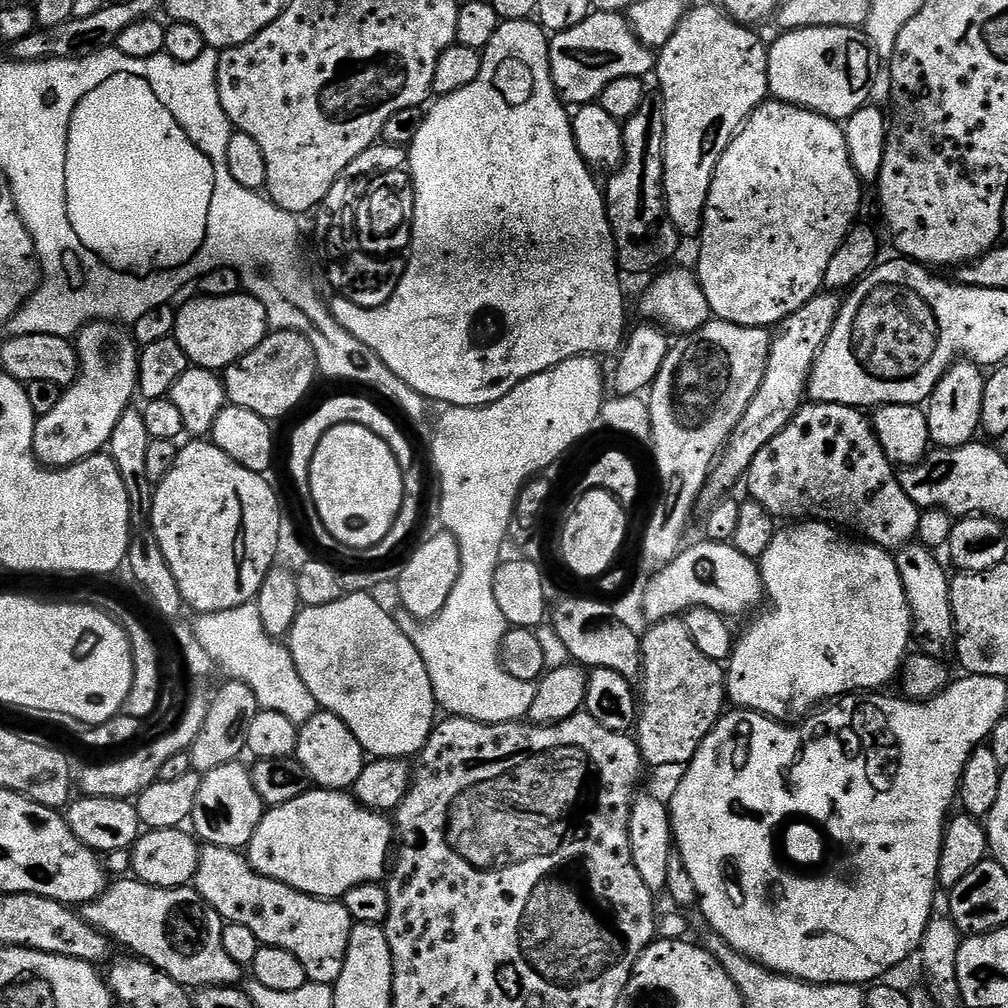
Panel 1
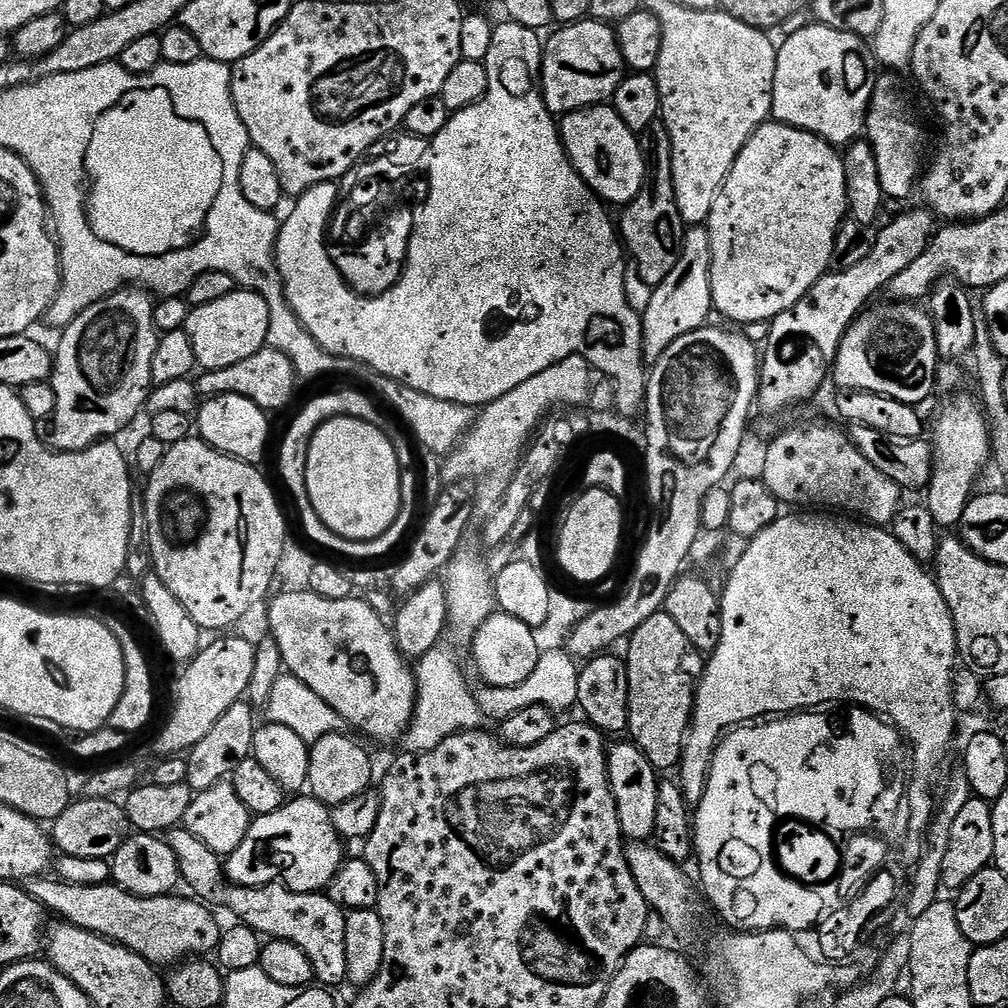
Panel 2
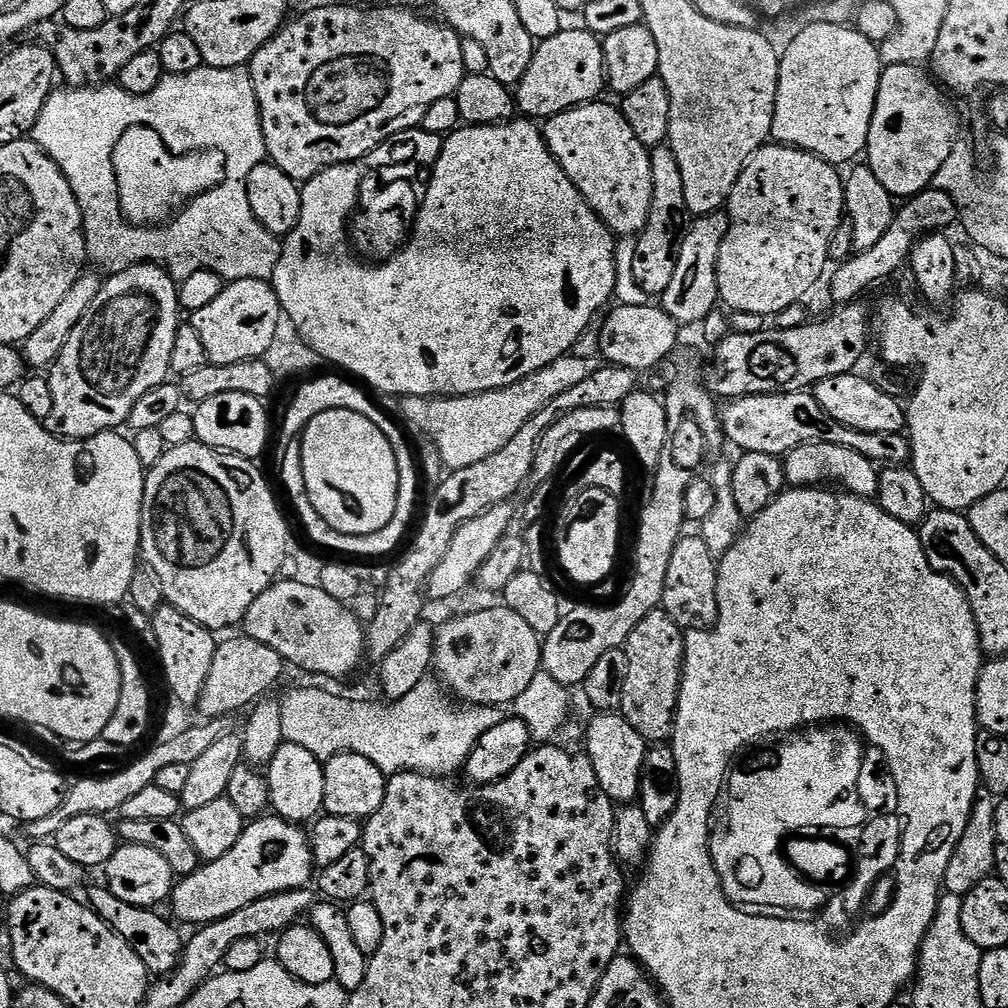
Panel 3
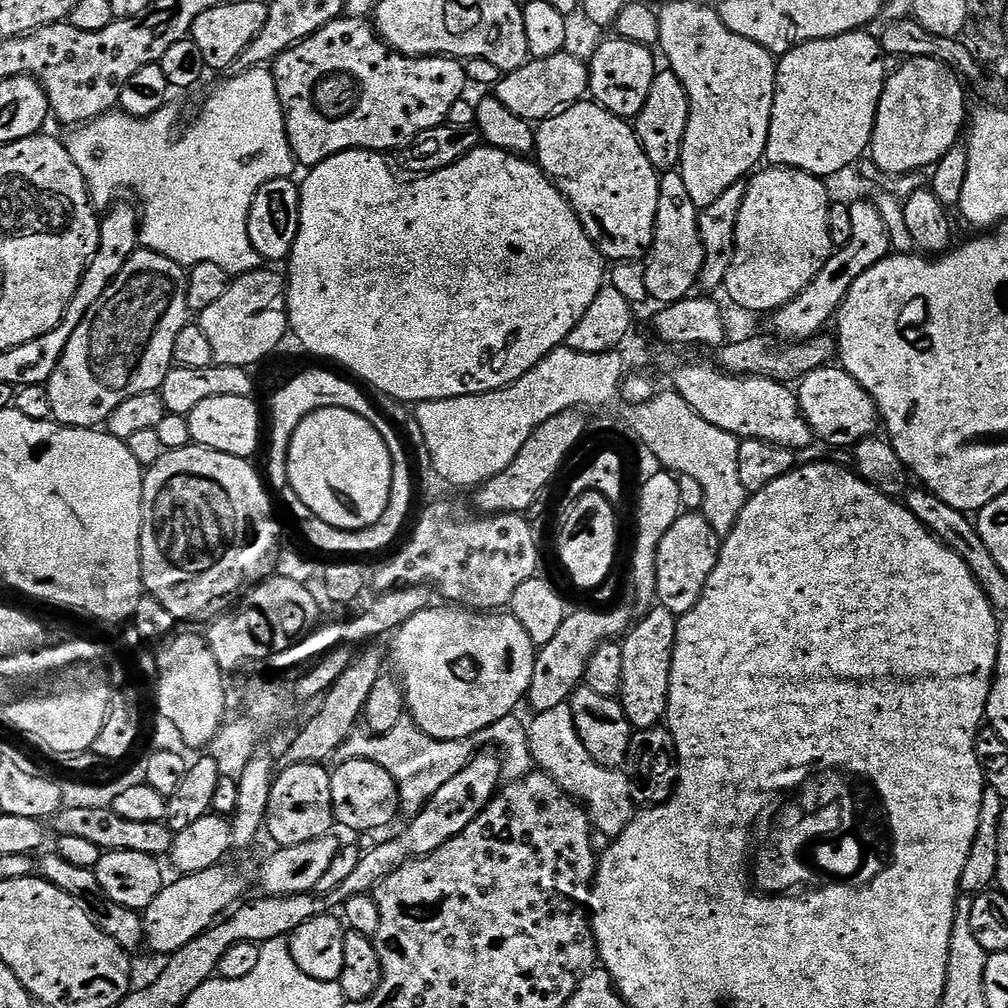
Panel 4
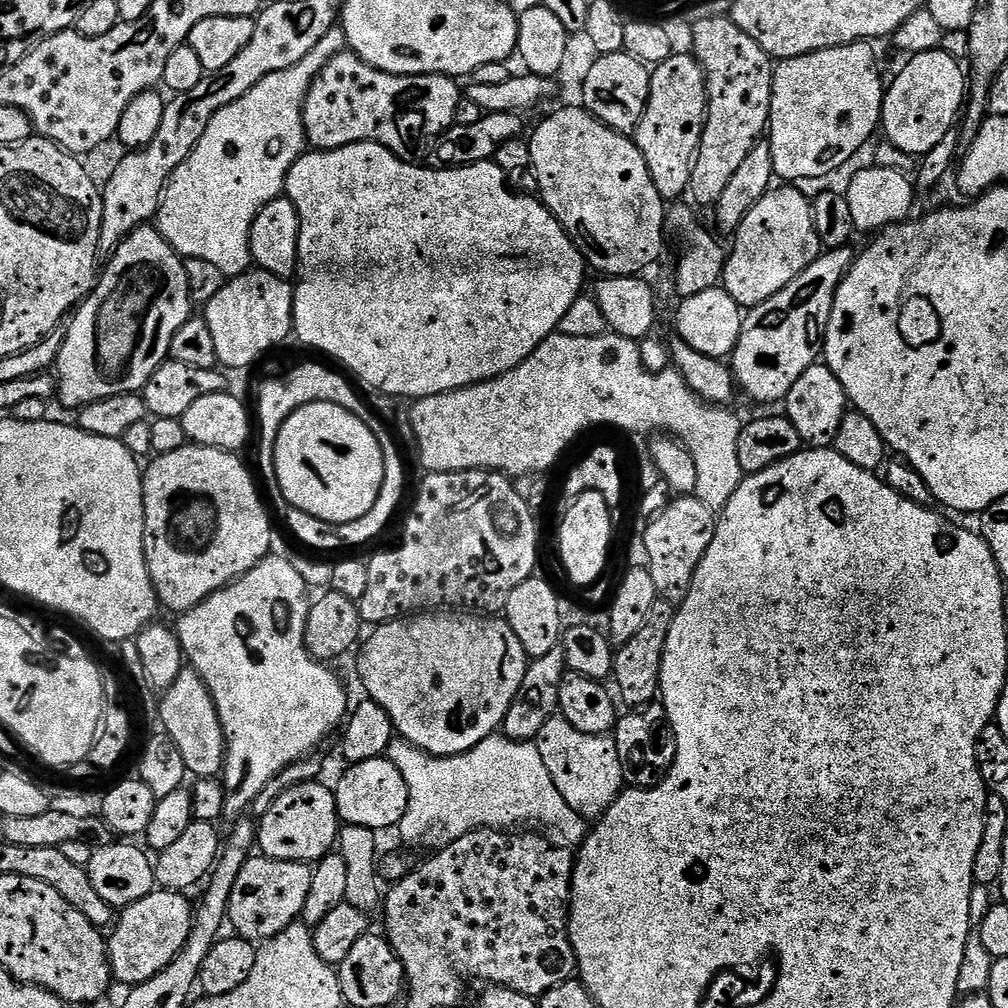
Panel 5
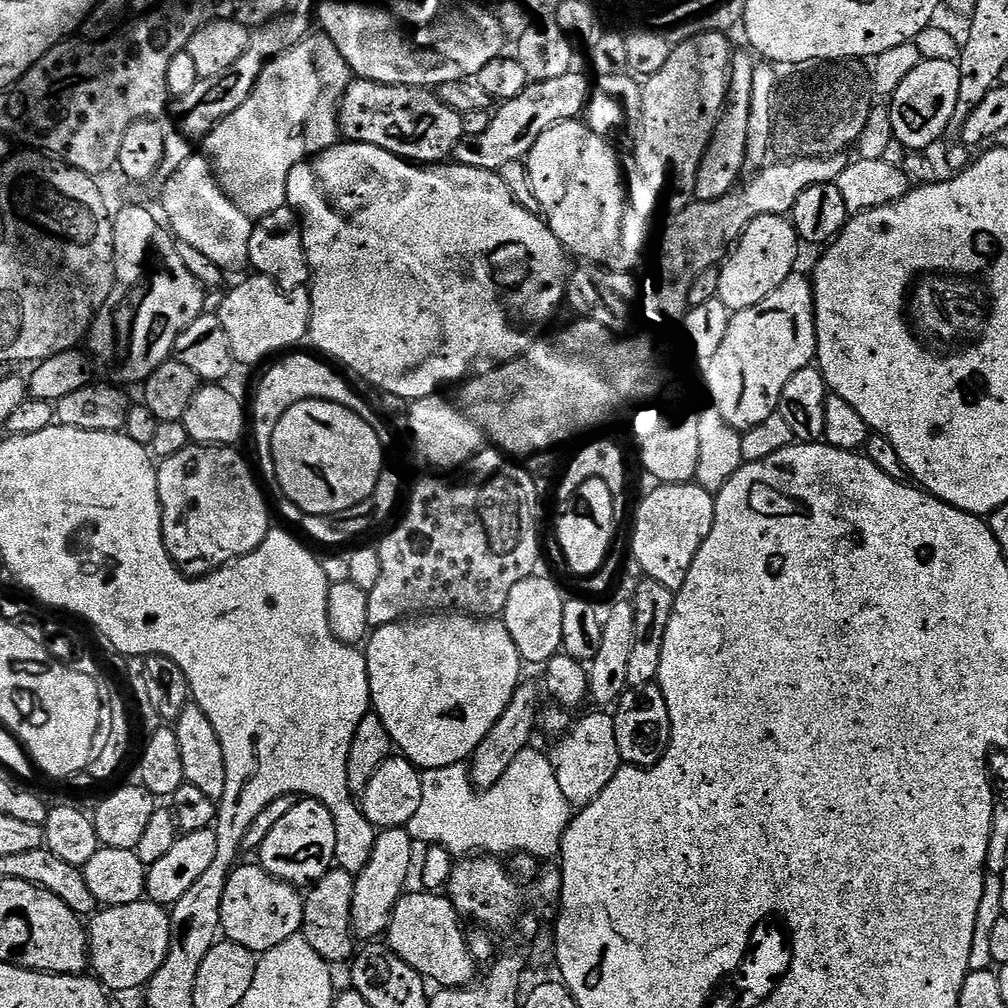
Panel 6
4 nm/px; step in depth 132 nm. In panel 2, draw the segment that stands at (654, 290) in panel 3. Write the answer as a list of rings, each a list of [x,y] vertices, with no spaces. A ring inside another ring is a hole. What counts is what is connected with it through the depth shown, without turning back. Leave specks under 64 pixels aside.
[[[657,122],[646,126],[646,130],[639,133],[640,149],[644,155],[644,181],[642,190],[638,190],[635,198],[623,209],[618,216],[618,235],[626,249],[627,255],[636,263],[635,275],[645,281],[646,284],[655,286],[661,284],[674,270],[674,266],[680,257],[680,241],[684,239],[686,225],[678,214],[678,206],[674,198],[674,178],[672,177],[672,147],[670,146],[670,134],[663,122]]]

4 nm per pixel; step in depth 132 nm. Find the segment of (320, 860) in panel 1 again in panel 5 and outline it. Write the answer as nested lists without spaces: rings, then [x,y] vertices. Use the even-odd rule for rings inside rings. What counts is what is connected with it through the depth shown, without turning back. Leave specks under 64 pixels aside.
[[[154,890],[146,898],[129,904],[119,913],[107,937],[108,961],[117,981],[135,986],[154,978],[184,949],[190,938],[194,919],[194,904],[183,892]]]

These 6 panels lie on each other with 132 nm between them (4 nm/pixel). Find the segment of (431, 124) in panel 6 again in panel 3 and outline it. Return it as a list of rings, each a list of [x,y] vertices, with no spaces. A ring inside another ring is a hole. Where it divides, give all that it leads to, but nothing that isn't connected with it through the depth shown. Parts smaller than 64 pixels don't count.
[[[328,4],[325,8],[312,8],[309,12],[301,14],[297,20],[289,19],[285,23],[284,27],[279,32],[275,32],[259,48],[251,60],[248,61],[246,67],[250,78],[254,82],[254,94],[256,95],[256,101],[260,107],[260,125],[262,126],[262,134],[264,135],[264,141],[266,142],[266,150],[268,151],[267,159],[271,163],[278,166],[278,170],[282,170],[282,174],[286,174],[291,180],[297,182],[307,182],[315,178],[322,170],[326,170],[330,166],[338,166],[339,164],[356,164],[357,162],[363,161],[364,157],[369,152],[373,152],[386,138],[390,138],[394,134],[398,134],[402,130],[410,130],[411,128],[419,128],[424,123],[426,118],[426,110],[430,110],[430,106],[434,106],[434,102],[438,102],[438,98],[446,98],[447,96],[455,96],[458,86],[462,82],[462,78],[466,75],[464,71],[464,63],[462,62],[462,46],[460,41],[462,39],[459,32],[455,32],[453,28],[445,26],[443,23],[437,22],[435,19],[432,20],[419,20],[414,13],[408,8],[368,8],[363,12],[360,8],[347,8],[344,4]]]

